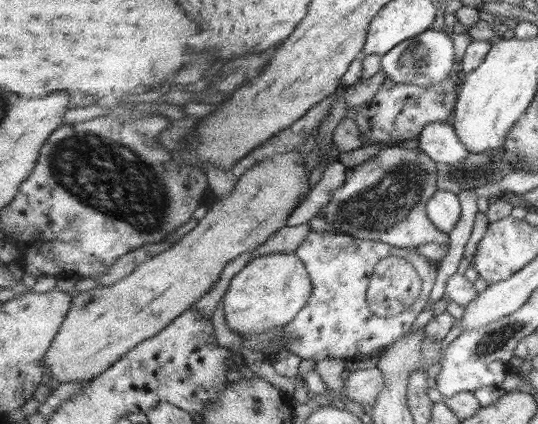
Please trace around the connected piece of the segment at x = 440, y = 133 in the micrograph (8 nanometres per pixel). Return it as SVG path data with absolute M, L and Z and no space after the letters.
M447 122L429 123L419 133L418 149L430 157L435 164L457 164L471 154L461 145L455 130Z

